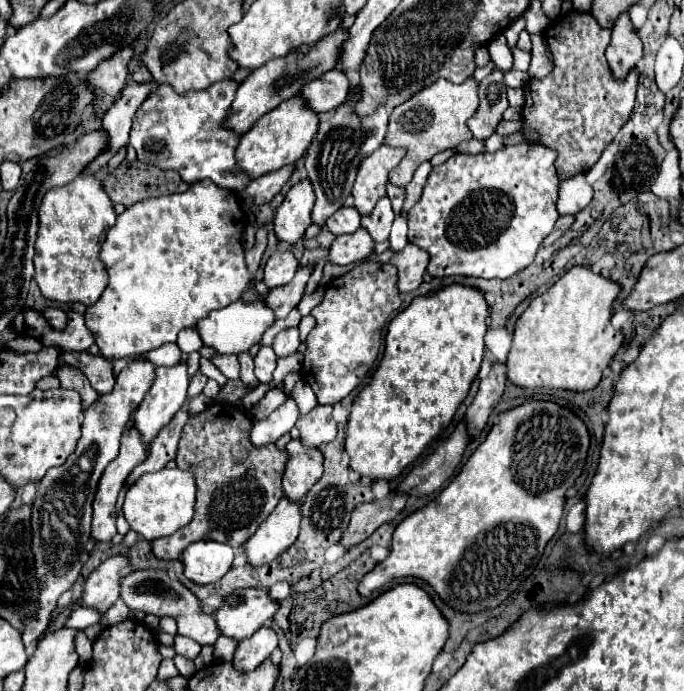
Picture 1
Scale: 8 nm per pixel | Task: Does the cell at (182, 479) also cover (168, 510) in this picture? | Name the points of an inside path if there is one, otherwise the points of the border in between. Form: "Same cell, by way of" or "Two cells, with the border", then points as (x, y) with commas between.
Same cell, by way of (172, 499)

